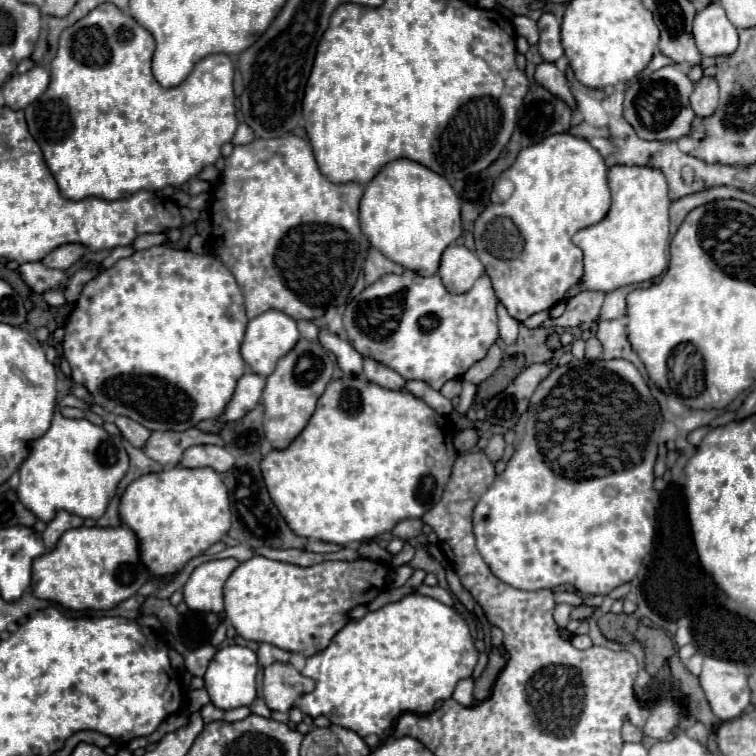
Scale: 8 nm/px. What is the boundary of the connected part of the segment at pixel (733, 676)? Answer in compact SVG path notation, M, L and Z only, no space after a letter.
M706 658L700 686L720 720L732 720L750 706L748 676L734 662Z

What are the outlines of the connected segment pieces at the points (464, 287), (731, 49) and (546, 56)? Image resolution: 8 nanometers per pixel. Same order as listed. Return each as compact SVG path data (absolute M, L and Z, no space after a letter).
M456 244L444 250L438 276L442 278L444 286L450 292L454 294L468 292L482 274L484 274L484 264L472 250Z
M714 2L694 18L694 40L702 56L728 56L736 52L738 30Z
M544 14L538 20L540 40L538 50L544 62L558 62L564 56L564 48L560 44L560 22L552 14Z

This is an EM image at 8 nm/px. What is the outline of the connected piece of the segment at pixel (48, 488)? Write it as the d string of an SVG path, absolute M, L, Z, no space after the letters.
M58 412L48 432L34 440L30 448L30 456L18 470L20 484L16 492L20 502L42 522L50 522L60 510L98 520L128 470L128 454L122 446L122 438L108 434L102 426L88 420L70 420Z

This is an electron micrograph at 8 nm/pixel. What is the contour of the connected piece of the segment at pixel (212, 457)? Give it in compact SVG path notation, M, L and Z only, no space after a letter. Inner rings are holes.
M190 446L180 464L184 468L210 466L216 472L228 472L234 466L234 456L224 446Z

